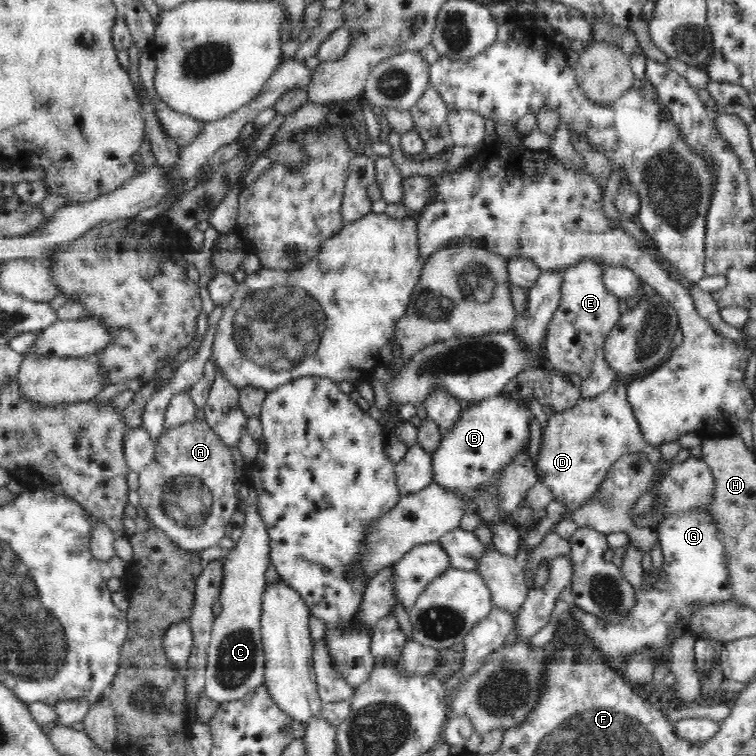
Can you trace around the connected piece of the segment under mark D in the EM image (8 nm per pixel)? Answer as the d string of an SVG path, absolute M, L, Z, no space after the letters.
M617 379L612 387L592 400L580 396L570 410L552 412L545 427L534 471L538 475L537 482L550 487L554 499L562 501L568 512L593 497L610 466L624 454L643 452L654 467L662 466L663 462L669 463L663 460L658 446L644 440L627 401L627 382L622 379Z

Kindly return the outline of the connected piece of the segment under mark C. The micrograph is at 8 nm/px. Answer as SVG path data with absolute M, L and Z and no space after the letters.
M237 485L245 506L243 536L224 560L224 574L218 599L222 611L216 616L207 649L206 697L216 705L244 699L252 690L264 685L266 665L261 636L262 599L267 587L264 574L270 566L270 537L258 511L258 494L252 485Z

